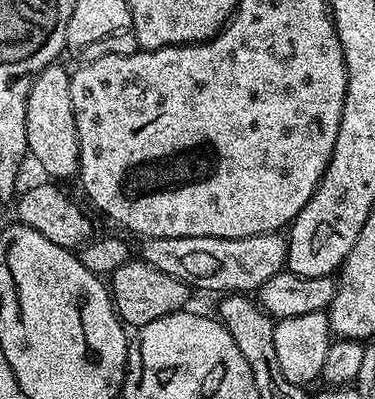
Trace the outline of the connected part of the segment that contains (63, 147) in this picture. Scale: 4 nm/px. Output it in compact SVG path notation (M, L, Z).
M53 64L46 67L41 74L37 74L32 80L32 87L28 93L28 99L26 100L26 140L28 141L28 154L45 170L47 177L52 180L60 180L56 178L72 178L75 179L80 173L80 149L78 148L78 128L76 127L76 121L74 120L74 108L70 104L70 80L72 79L71 73L66 69L63 70L60 64Z

